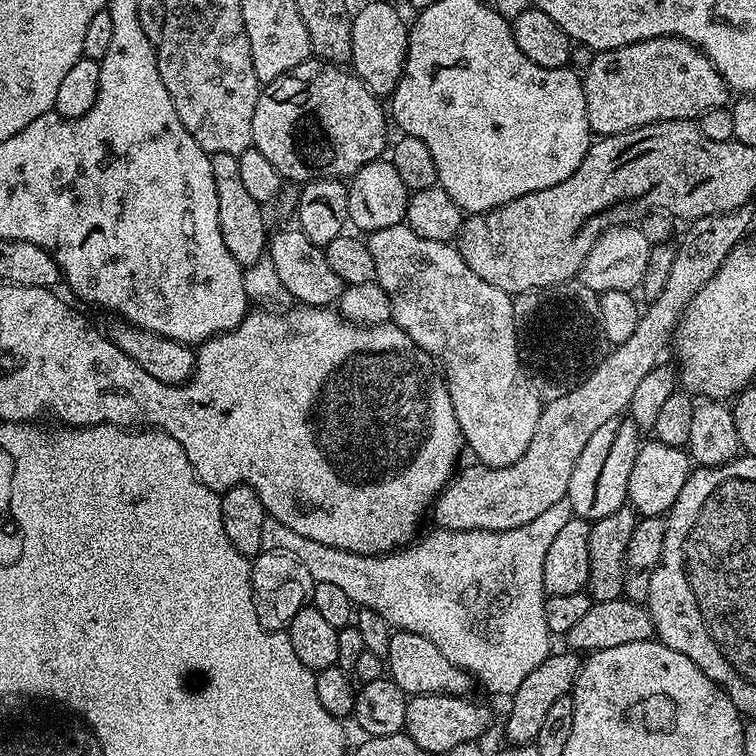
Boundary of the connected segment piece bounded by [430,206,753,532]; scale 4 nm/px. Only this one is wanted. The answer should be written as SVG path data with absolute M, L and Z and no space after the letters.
M745 206L736 208L733 212L719 212L716 216L703 216L691 221L685 227L688 229L685 230L684 237L676 244L674 266L670 270L670 278L666 278L666 286L662 290L662 294L658 294L658 298L651 300L647 305L648 308L643 309L634 334L630 334L630 338L626 338L626 342L615 345L611 349L612 353L609 356L607 353L589 372L588 377L578 386L574 386L574 390L570 390L570 394L562 394L562 398L554 398L541 407L538 430L534 430L534 438L530 438L530 446L526 446L526 454L522 454L522 458L518 458L518 462L497 468L488 468L479 462L473 463L473 468L461 467L431 505L430 520L432 516L437 529L446 532L514 530L518 526L526 526L530 522L534 522L534 518L538 518L538 514L550 510L550 506L554 506L554 502L567 497L574 462L578 462L578 457L582 455L586 442L590 442L591 436L605 422L610 422L610 418L621 415L627 409L638 382L642 382L642 378L646 378L646 374L650 374L650 370L656 367L661 359L660 351L669 345L672 330L680 320L680 315L686 310L690 298L694 298L694 294L710 278L714 278L714 274L722 266L722 262L730 254L730 250L734 250L734 246L740 243L753 227L750 209L751 207Z

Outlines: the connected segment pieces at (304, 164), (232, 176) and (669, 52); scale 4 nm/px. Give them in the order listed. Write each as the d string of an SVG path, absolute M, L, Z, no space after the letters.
M309 58L294 66L294 70L261 87L260 97L254 106L252 147L266 157L266 162L270 162L285 181L307 182L323 176L350 178L362 166L385 155L389 143L389 121L385 105L383 108L380 104L383 103L357 78L355 72L339 64L329 64L327 60Z
M211 154L214 170L214 190L218 190L218 226L222 230L222 242L230 250L230 258L242 266L251 266L265 259L270 228L264 225L262 206L246 190L238 171L238 156Z
M659 36L634 42L630 46L596 52L588 67L583 69L582 79L588 126L597 137L622 134L632 128L657 124L663 120L695 121L706 110L725 107L730 97L728 83L722 74L718 74L708 55L695 48L689 40L680 40L676 36Z

